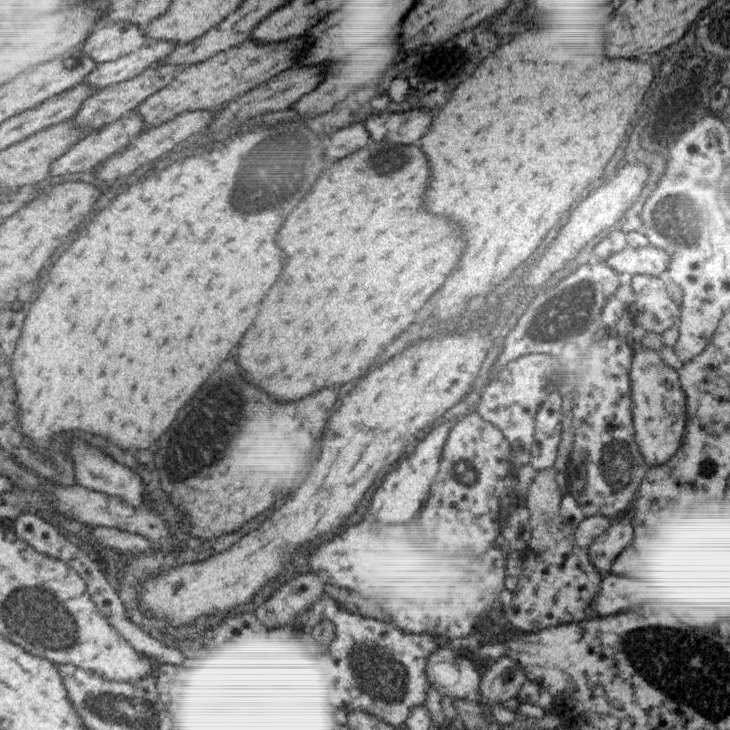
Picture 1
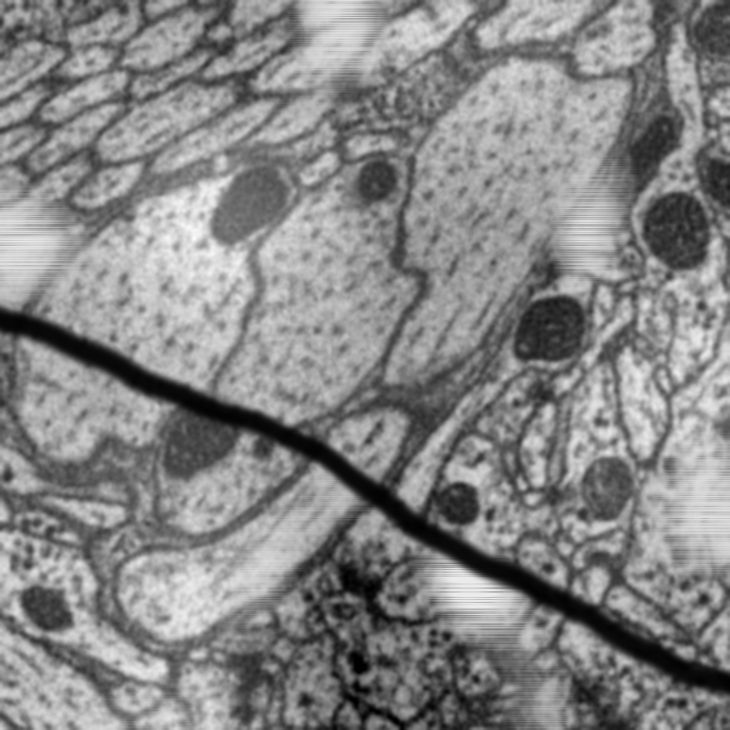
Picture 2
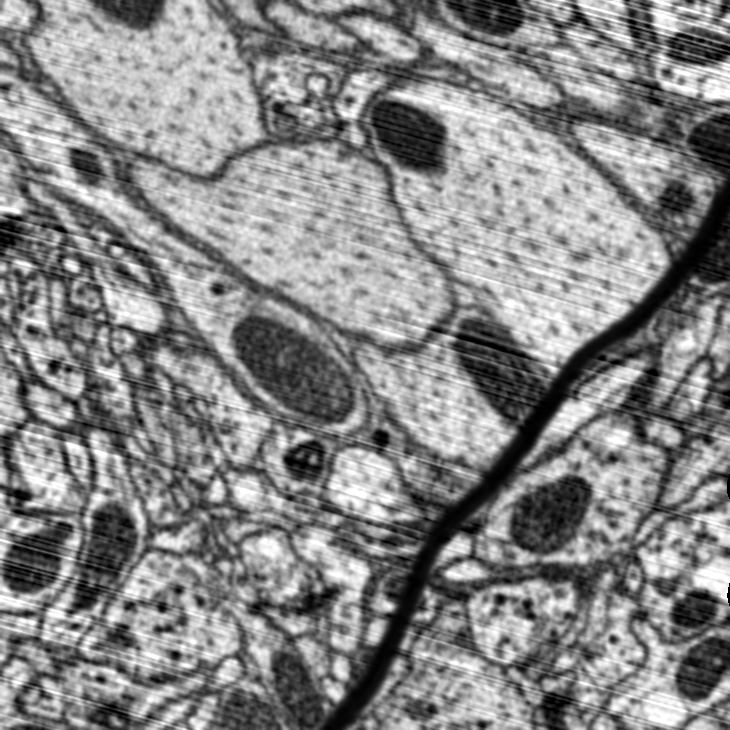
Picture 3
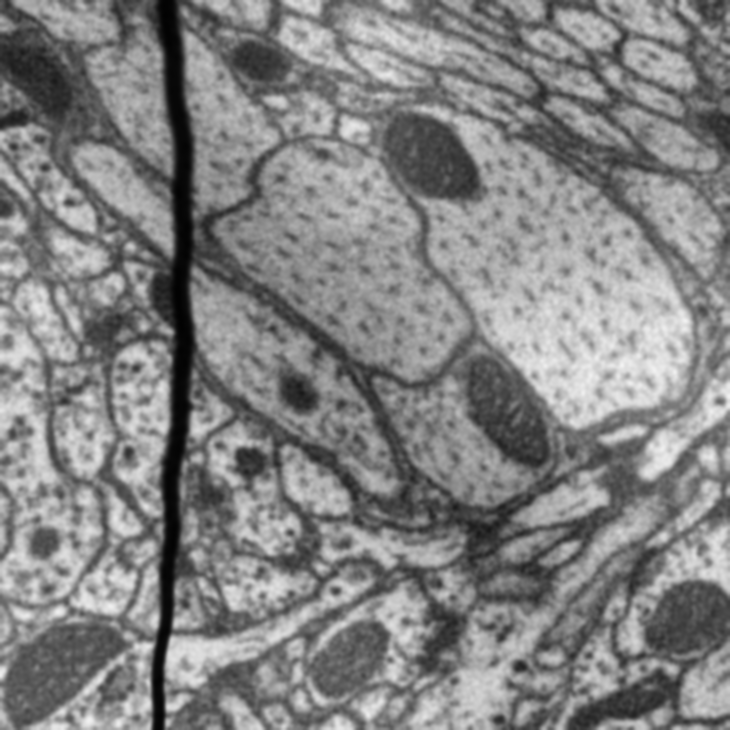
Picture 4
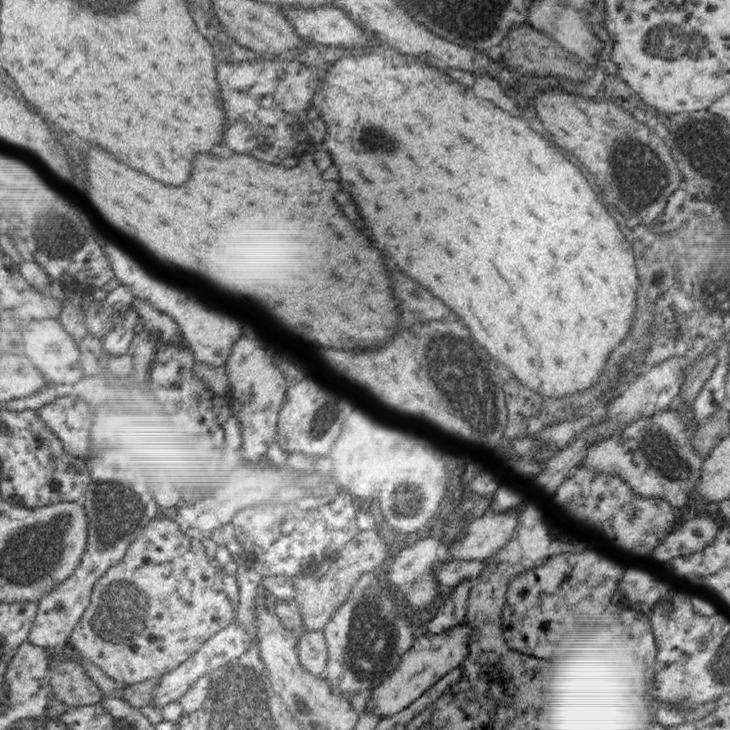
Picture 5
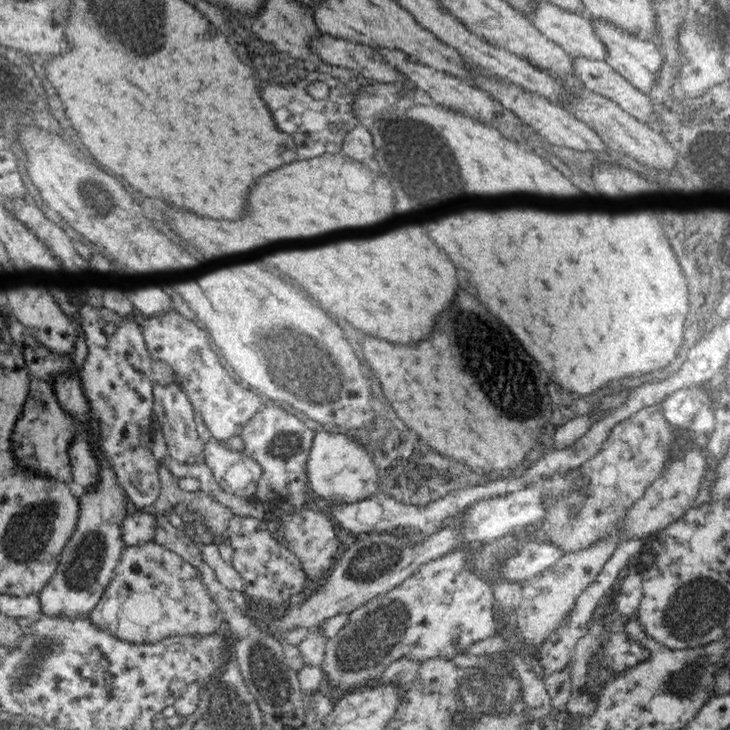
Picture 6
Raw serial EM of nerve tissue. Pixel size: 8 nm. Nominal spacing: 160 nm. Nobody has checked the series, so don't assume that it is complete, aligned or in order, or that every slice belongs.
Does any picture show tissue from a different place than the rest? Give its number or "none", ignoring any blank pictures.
none

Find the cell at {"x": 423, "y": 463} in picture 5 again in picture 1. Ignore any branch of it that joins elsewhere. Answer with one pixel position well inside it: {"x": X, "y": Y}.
{"x": 402, "y": 494}

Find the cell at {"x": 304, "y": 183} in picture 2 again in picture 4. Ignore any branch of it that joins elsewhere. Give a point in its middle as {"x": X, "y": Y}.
{"x": 353, "y": 130}

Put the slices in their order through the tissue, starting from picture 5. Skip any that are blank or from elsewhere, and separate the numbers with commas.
5, 3, 6, 4, 1, 2

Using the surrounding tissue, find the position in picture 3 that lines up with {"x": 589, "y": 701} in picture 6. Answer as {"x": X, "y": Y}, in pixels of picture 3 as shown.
{"x": 579, "y": 700}

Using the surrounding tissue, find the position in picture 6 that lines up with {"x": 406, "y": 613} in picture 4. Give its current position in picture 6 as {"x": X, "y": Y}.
{"x": 416, "y": 603}

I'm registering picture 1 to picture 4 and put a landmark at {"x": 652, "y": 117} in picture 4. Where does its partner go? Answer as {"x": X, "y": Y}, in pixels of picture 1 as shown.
{"x": 71, "y": 117}

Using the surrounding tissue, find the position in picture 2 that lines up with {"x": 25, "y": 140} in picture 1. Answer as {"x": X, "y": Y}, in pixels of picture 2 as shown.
{"x": 18, "y": 154}

